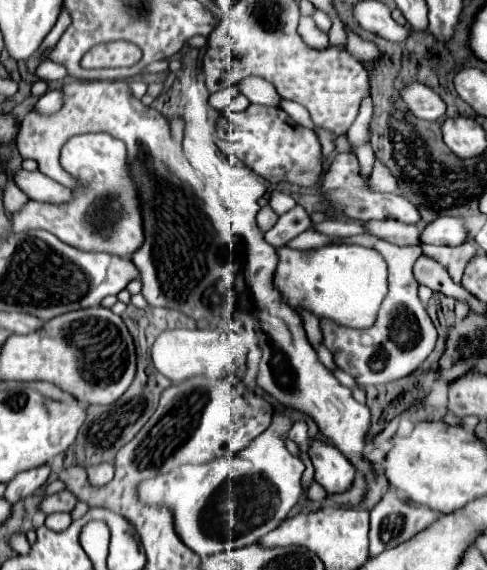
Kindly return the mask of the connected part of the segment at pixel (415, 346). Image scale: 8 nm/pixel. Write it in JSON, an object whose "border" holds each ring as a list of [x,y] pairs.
{"border":[[[356,235],[344,241],[372,247],[384,257],[390,273],[388,275],[390,291],[380,307],[376,323],[370,329],[362,329],[362,331],[344,329],[332,321],[322,321],[320,327],[324,333],[324,345],[334,355],[334,363],[342,371],[352,375],[360,387],[384,385],[402,379],[410,375],[432,353],[436,343],[436,327],[418,299],[418,283],[412,275],[412,265],[422,255],[422,247],[414,247],[414,245],[400,247],[390,241],[382,241],[380,237],[374,235]]]}

